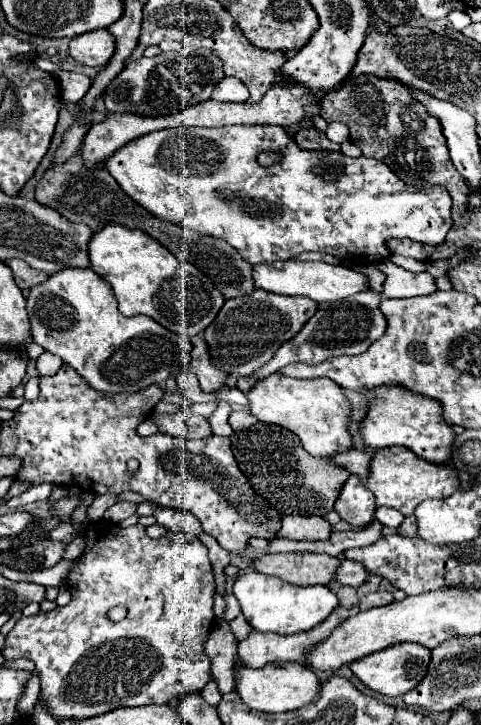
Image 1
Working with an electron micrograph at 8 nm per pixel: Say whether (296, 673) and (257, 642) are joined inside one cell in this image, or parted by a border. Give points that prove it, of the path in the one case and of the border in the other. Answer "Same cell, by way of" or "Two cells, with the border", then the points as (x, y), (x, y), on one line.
Two cells, with the border (237, 662), (242, 665), (251, 667), (252, 669), (262, 668), (267, 664), (285, 663), (290, 661), (305, 664)

